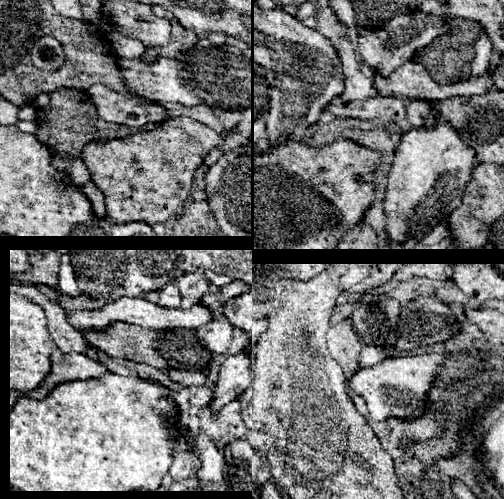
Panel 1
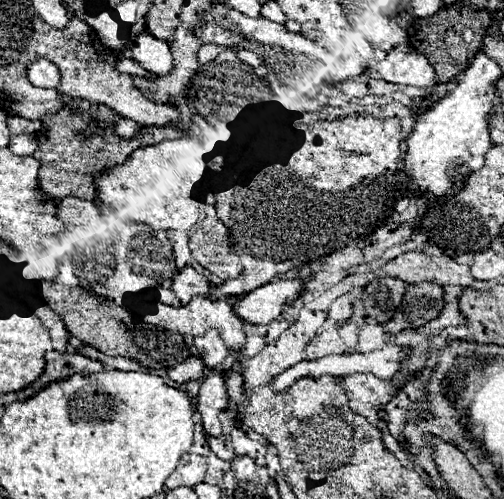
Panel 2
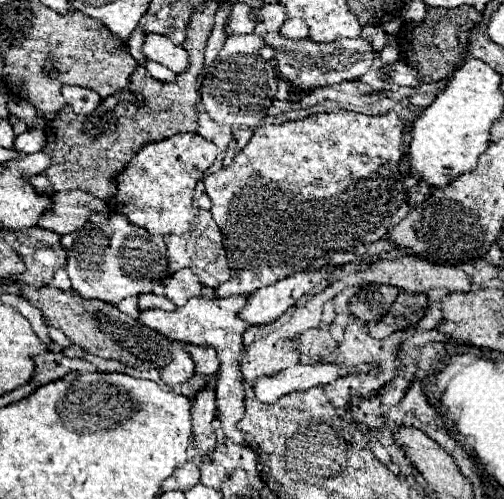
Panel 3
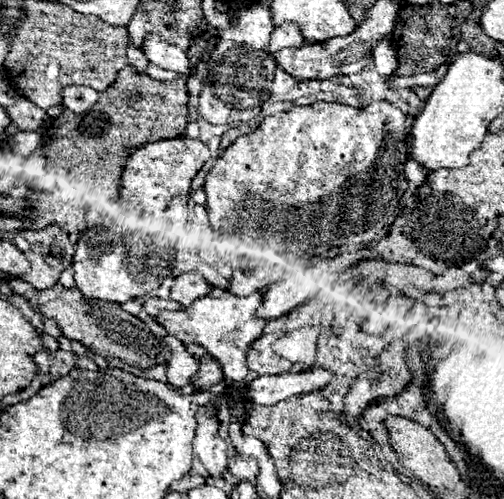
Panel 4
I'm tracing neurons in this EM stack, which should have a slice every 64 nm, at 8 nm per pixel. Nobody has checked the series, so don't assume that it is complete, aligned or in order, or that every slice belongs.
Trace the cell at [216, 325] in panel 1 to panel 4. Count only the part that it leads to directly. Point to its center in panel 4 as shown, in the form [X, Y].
[211, 371]

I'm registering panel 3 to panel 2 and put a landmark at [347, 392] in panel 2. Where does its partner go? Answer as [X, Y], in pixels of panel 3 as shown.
[340, 397]

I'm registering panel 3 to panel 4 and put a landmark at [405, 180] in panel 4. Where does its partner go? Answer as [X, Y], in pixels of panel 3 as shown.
[411, 182]

